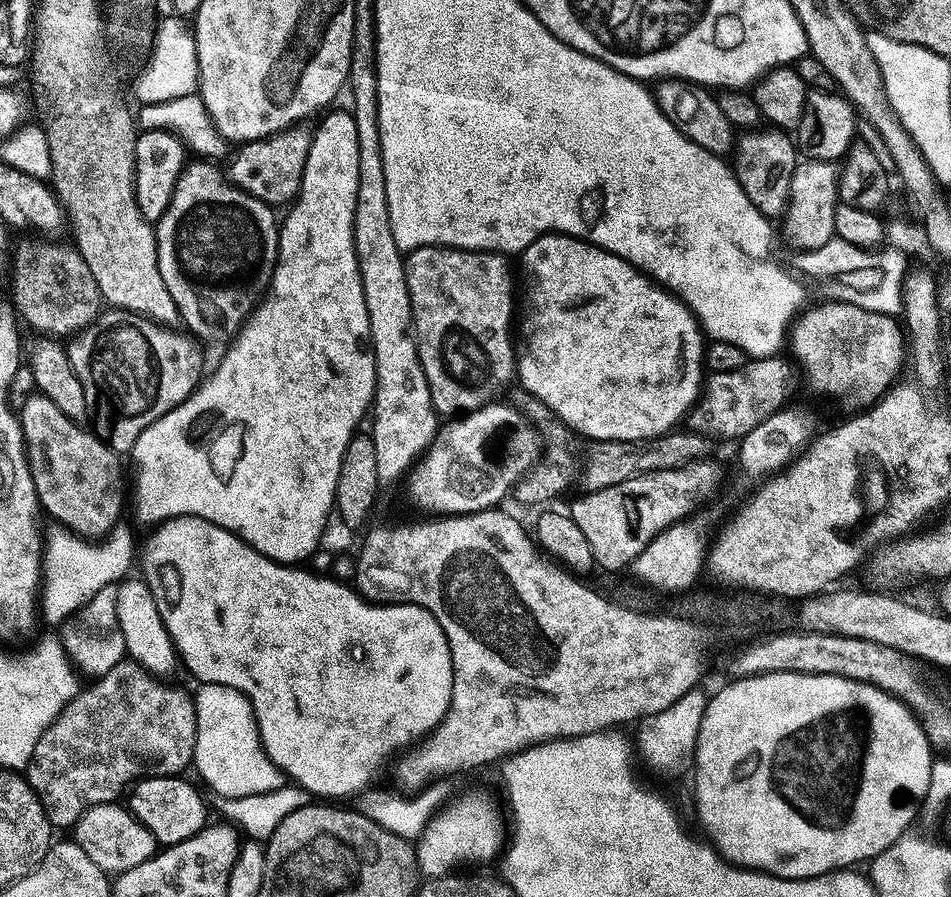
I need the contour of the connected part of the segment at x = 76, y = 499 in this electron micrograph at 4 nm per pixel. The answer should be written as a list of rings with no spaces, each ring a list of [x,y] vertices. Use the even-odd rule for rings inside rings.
[[[33,394],[28,400],[28,409],[25,412],[19,413],[20,425],[24,428],[24,440],[28,444],[28,460],[32,463],[32,477],[34,478],[34,486],[36,487],[36,493],[40,495],[40,507],[45,513],[48,512],[53,516],[55,523],[63,529],[68,529],[73,535],[78,536],[81,540],[99,542],[108,538],[112,531],[115,530],[115,526],[122,520],[125,515],[124,512],[124,468],[120,465],[121,457],[117,454],[113,448],[108,447],[99,436],[93,434],[91,431],[87,432],[87,427],[76,424],[70,418],[66,418],[66,414],[62,414],[62,410],[58,406],[54,406],[54,402],[50,402],[50,398],[41,396],[39,394]]]

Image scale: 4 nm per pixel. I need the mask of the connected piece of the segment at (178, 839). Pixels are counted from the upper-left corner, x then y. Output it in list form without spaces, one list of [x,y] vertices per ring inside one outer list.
[[[150,776],[140,780],[131,792],[129,811],[154,834],[157,843],[163,847],[189,841],[209,825],[208,808],[204,798],[185,777]]]

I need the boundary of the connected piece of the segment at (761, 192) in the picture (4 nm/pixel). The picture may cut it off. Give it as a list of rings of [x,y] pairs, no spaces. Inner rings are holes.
[[[783,130],[745,131],[737,139],[734,149],[736,181],[742,186],[746,198],[754,202],[766,219],[776,222],[788,210],[792,200],[792,179],[798,163],[798,148],[793,137]]]

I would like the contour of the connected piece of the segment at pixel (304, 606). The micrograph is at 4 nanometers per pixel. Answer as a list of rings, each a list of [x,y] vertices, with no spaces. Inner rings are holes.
[[[180,516],[177,520],[165,520],[153,532],[156,533],[149,538],[148,545],[145,548],[143,545],[142,548],[142,576],[157,600],[165,629],[169,631],[183,665],[187,665],[200,679],[198,681],[201,685],[217,684],[230,687],[248,698],[256,712],[261,742],[269,758],[289,781],[304,788],[313,798],[319,798],[324,802],[348,802],[344,800],[351,801],[363,796],[375,785],[372,783],[383,774],[384,767],[392,759],[395,761],[401,754],[427,741],[440,727],[440,723],[448,717],[454,694],[452,651],[442,626],[438,626],[436,619],[425,608],[413,604],[373,604],[372,601],[364,599],[355,587],[331,575],[315,576],[314,573],[307,572],[307,567],[304,566],[276,564],[270,558],[258,554],[258,550],[251,548],[244,540],[239,540],[233,532],[214,526],[197,516]]]

